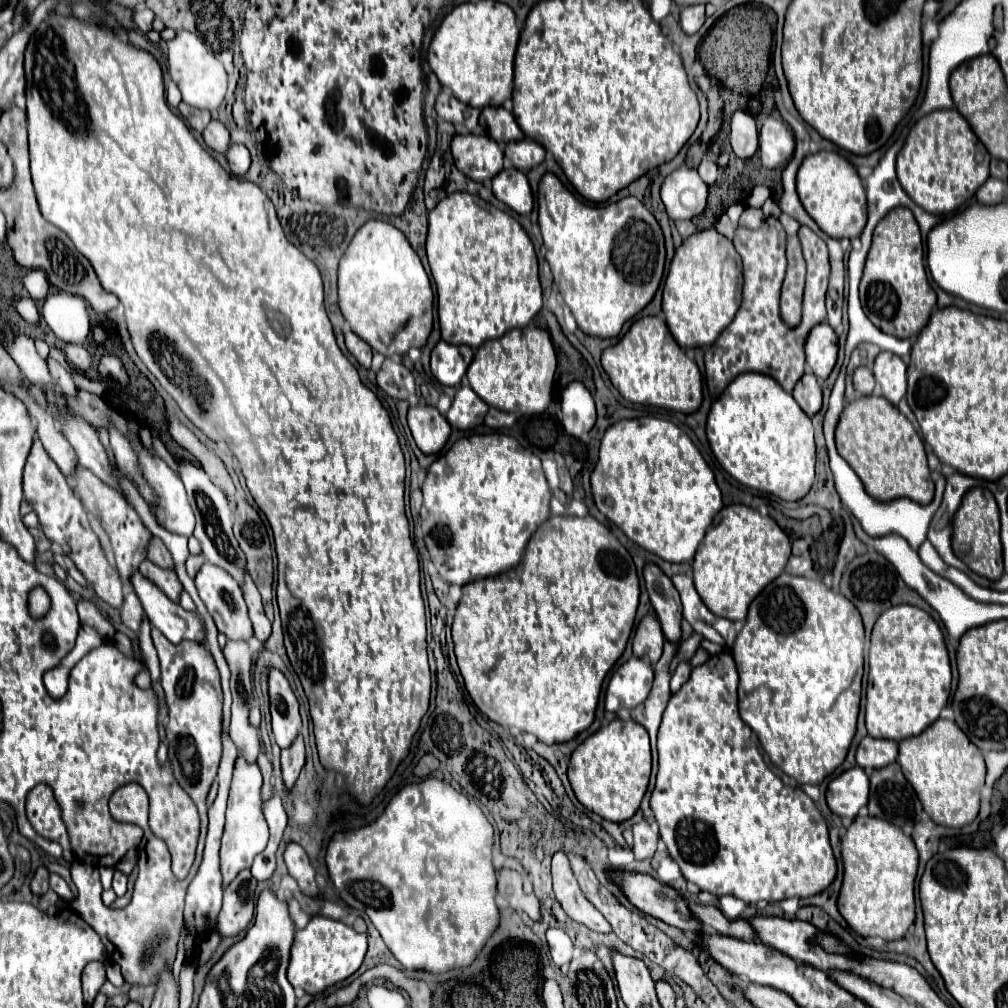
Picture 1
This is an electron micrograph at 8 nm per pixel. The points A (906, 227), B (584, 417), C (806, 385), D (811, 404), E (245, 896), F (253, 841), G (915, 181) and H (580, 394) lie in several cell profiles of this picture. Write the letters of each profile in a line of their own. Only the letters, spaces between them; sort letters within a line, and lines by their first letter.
A
B H
C D
E
F
G

